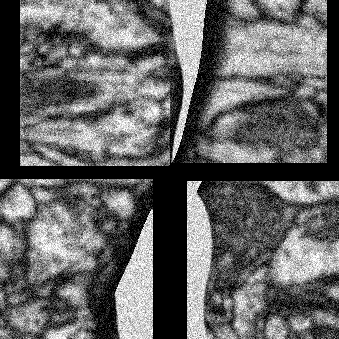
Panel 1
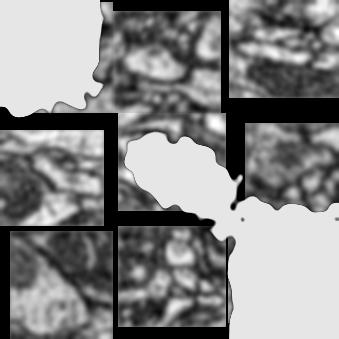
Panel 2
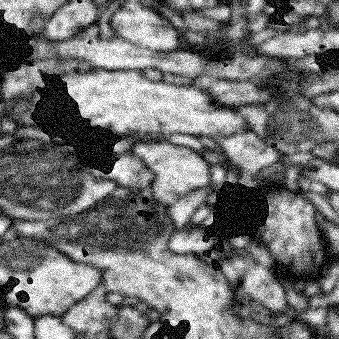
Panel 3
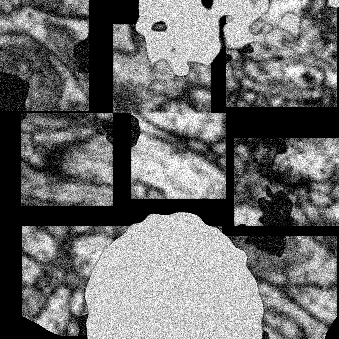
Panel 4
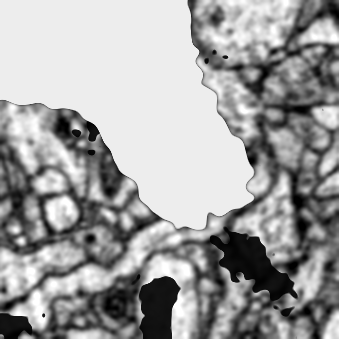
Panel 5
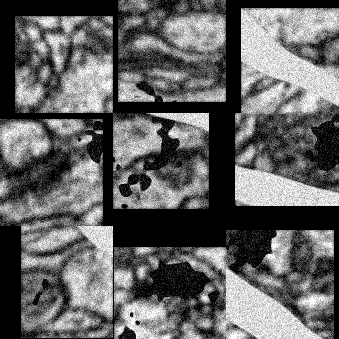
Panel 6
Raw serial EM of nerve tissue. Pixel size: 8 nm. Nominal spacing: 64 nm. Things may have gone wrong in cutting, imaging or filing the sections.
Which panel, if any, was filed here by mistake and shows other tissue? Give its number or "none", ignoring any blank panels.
5

